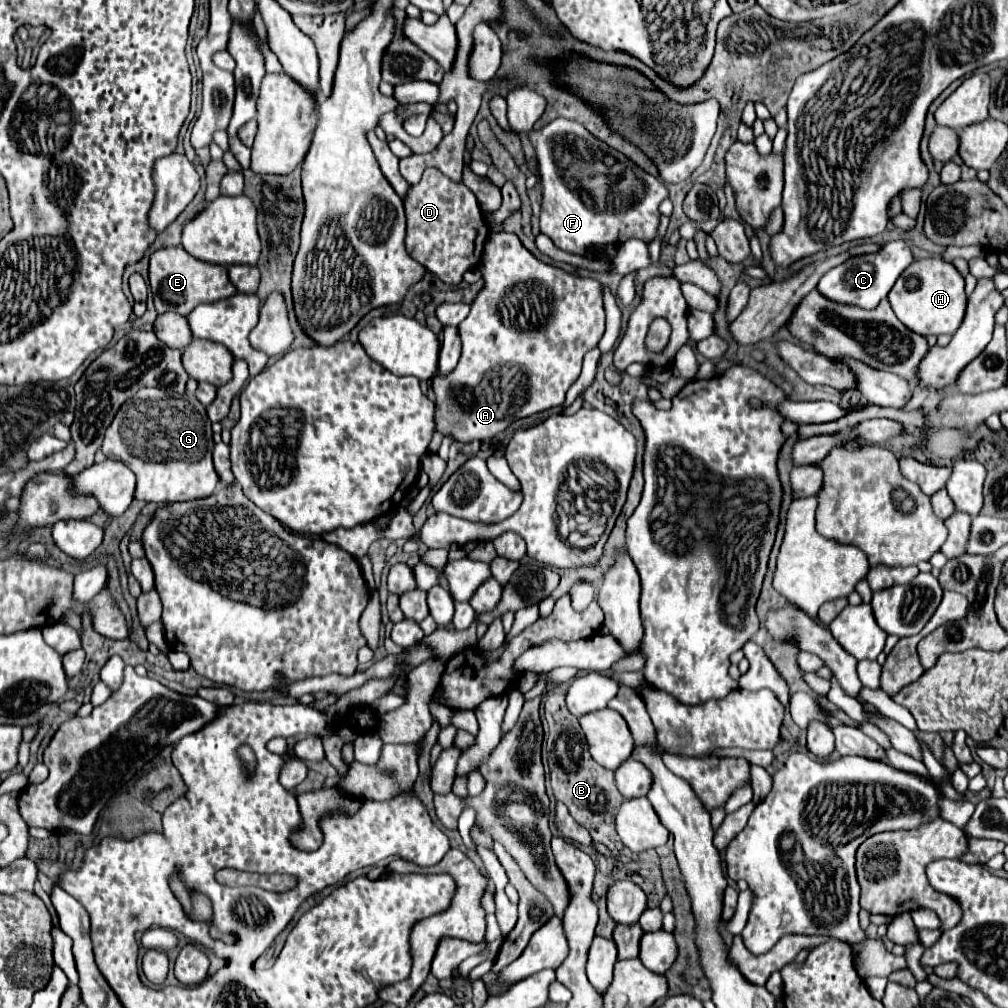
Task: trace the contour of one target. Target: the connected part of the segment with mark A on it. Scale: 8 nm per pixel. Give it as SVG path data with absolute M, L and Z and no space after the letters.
M499 232L499 234L491 234L487 244L485 244L485 252L479 264L479 270L483 274L483 288L479 290L479 294L475 296L473 304L471 304L471 312L469 316L459 324L459 334L461 334L461 342L463 342L463 352L459 358L457 368L449 374L449 376L435 376L433 378L433 390L437 396L437 410L435 410L435 422L437 422L437 432L441 432L443 436L451 436L457 442L471 442L471 440L489 440L493 436L497 436L499 432L503 432L511 422L515 422L515 418L525 418L555 406L563 406L565 402L565 394L571 388L571 384L579 378L581 374L581 364L583 364L583 356L587 350L591 350L593 346L599 344L603 332L605 332L605 308L603 308L603 288L597 280L593 278L581 278L581 276L573 276L569 272L563 272L555 266L543 264L541 260L537 260L521 242L515 234L509 232Z

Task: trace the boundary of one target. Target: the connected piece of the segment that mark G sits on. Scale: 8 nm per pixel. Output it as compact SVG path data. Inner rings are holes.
M141 388L121 406L105 432L103 454L127 464L137 476L135 500L183 502L207 498L217 490L219 476L211 462L213 432L205 406L191 394L173 394L163 388ZM175 458L175 460L153 460Z

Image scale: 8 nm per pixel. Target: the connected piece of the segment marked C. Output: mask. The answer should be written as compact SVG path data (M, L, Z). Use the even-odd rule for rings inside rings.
M903 240L887 242L887 244L883 244L879 254L863 254L863 256L857 256L857 258L849 258L847 262L831 268L819 280L817 290L819 290L819 294L829 298L831 302L853 304L853 306L859 306L859 308L865 308L865 310L873 310L873 308L877 308L877 304L883 298L887 298L895 280L901 276L901 272L911 262L913 262L911 250L907 248L907 244Z

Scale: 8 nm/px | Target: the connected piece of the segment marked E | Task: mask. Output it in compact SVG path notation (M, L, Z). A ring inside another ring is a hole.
M183 246L175 248L161 248L151 254L149 264L149 286L153 292L153 302L159 314L167 310L175 310L183 316L187 316L197 304L201 302L217 302L223 298L229 298L231 294L237 294L235 286L231 284L227 276L227 268L219 264L209 264L193 258L183 250Z

